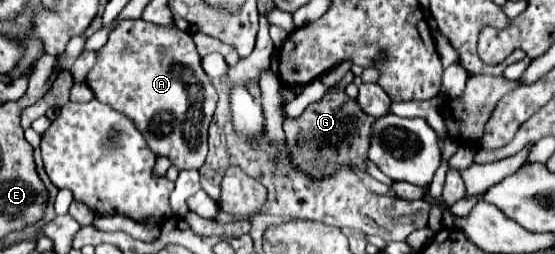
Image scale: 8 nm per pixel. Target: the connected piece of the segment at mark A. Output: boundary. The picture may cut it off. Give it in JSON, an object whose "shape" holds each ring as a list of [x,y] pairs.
{"shape":[[[145,20],[121,22],[109,34],[107,44],[97,52],[97,62],[87,76],[87,86],[93,90],[95,98],[133,118],[157,156],[169,156],[171,164],[181,170],[199,170],[203,166],[207,156],[207,128],[217,106],[217,92],[207,74],[203,74],[201,58],[187,32],[179,30],[175,24],[155,26]]]}

